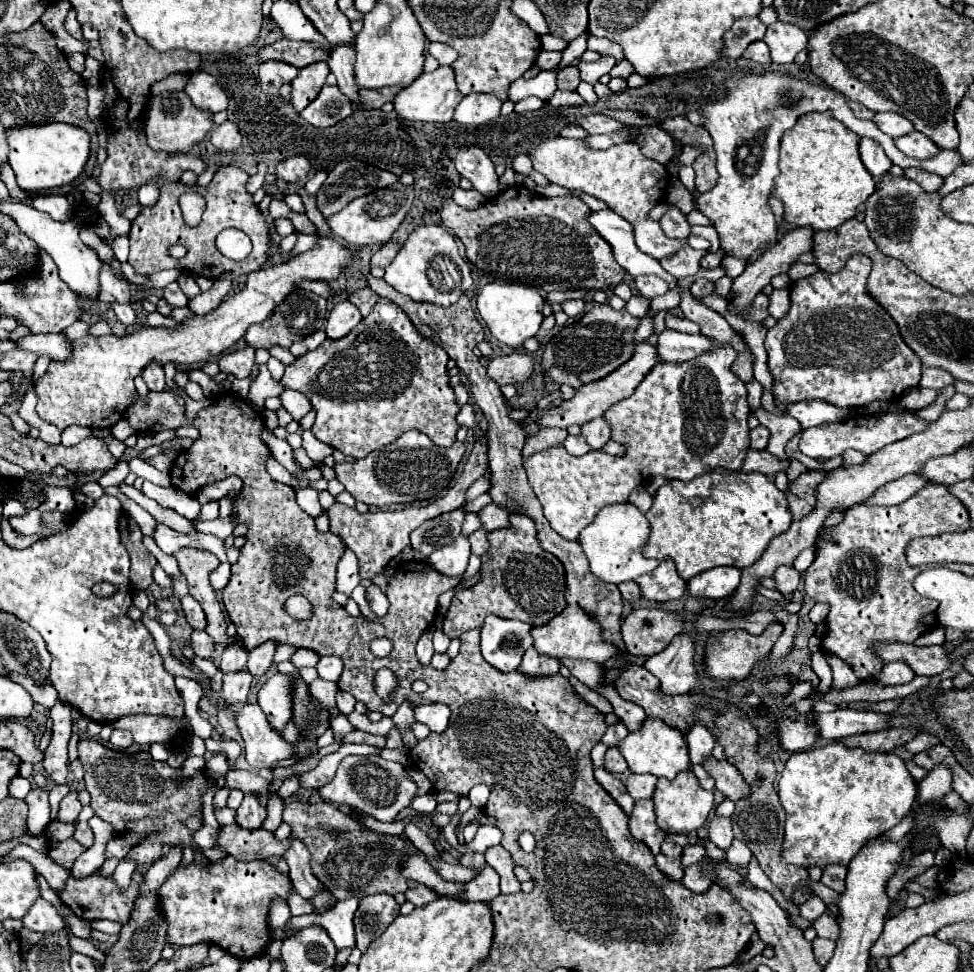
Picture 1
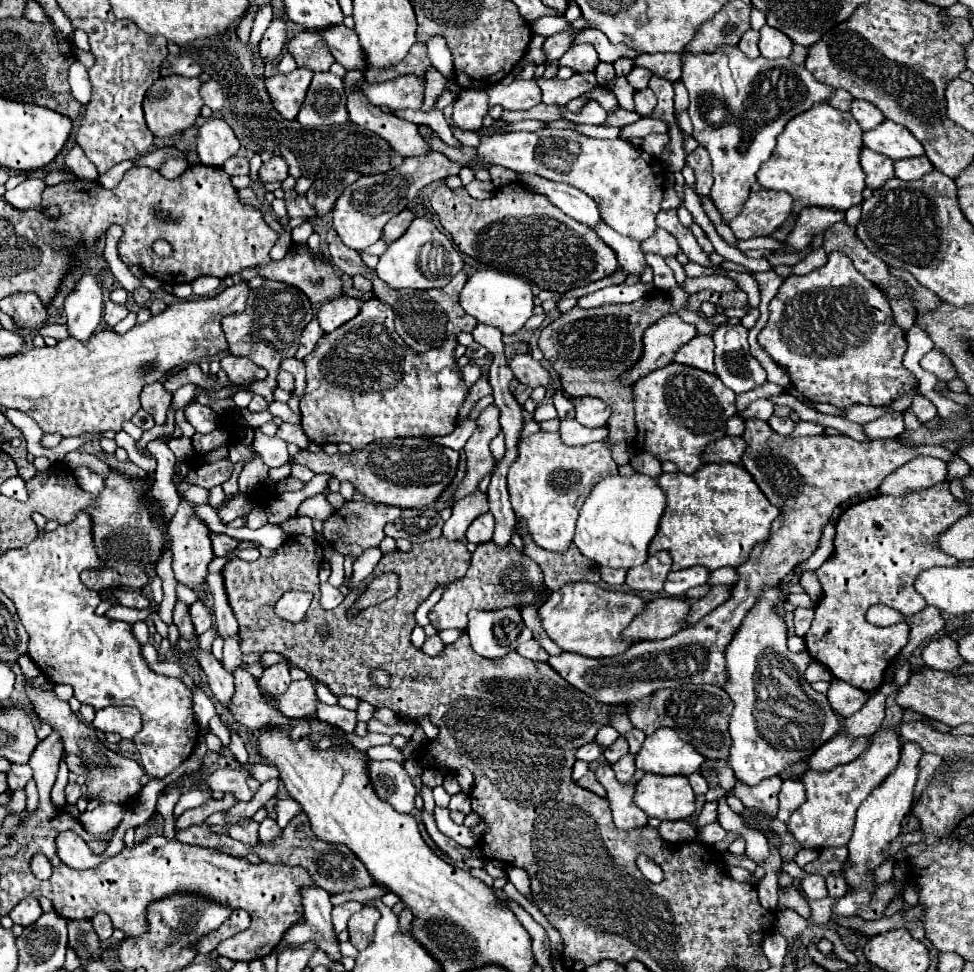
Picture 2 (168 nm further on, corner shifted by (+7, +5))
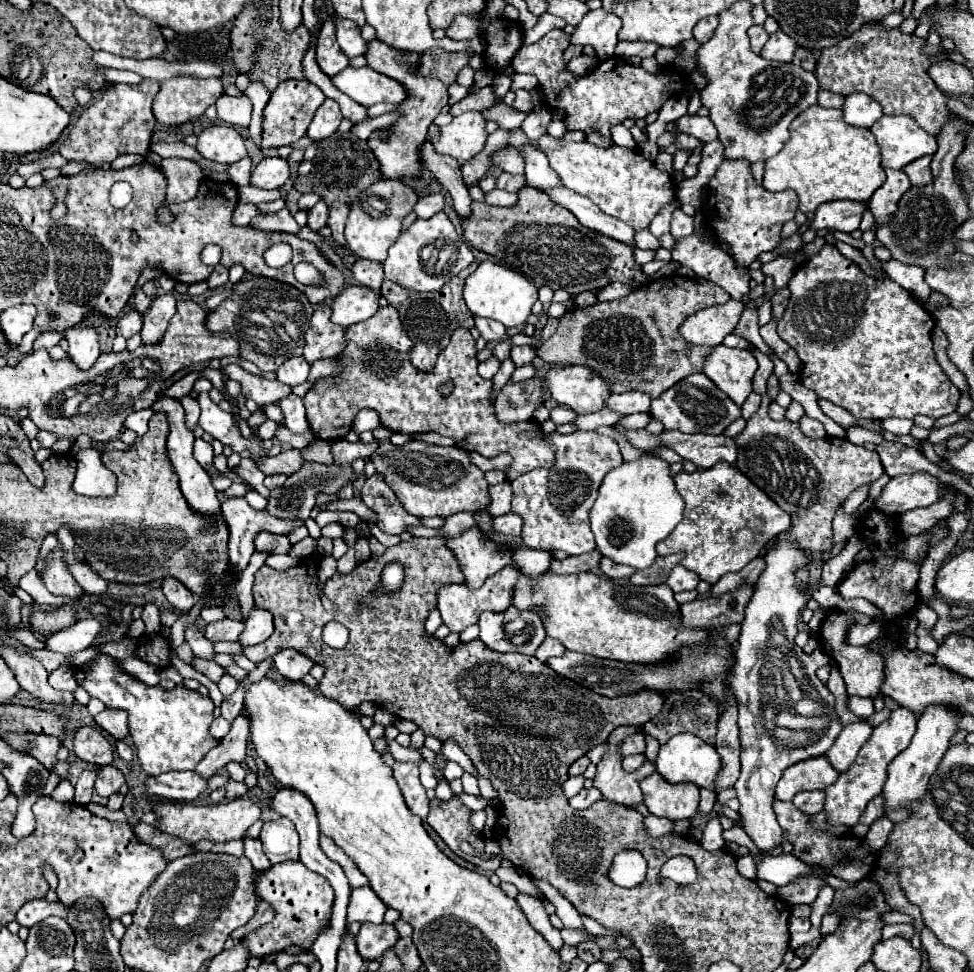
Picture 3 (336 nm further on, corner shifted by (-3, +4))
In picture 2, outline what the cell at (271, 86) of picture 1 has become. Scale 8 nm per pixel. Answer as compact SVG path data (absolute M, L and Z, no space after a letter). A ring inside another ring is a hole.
M276 18L276 20L270 22L268 30L264 32L264 36L260 40L260 56L262 56L262 60L274 62L280 56L284 42L286 42L286 26L284 26L284 20L282 18Z

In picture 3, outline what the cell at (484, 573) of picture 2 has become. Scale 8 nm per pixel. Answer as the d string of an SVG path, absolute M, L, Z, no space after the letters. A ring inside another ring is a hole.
M506 567L498 571L494 577L486 579L484 585L474 591L470 591L466 585L444 585L442 589L438 589L436 609L442 613L442 621L450 631L462 633L468 625L474 625L478 621L482 611L494 611L494 613L506 611L512 605L512 589L516 579L518 579L518 571L512 567Z

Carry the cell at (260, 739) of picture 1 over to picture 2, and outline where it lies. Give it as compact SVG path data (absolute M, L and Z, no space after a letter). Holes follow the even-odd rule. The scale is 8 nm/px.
M194 648L194 654L200 662L200 668L204 670L206 674L206 680L208 680L208 688L210 692L214 694L214 698L218 702L222 702L224 706L232 704L232 694L234 694L234 678L224 672L222 664L208 652L202 652L200 648Z

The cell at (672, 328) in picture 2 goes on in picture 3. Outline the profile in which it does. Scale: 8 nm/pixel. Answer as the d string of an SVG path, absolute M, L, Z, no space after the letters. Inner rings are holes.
M726 301L724 305L712 305L700 309L692 317L684 321L680 327L680 335L692 345L720 345L726 335L734 331L738 319L744 311L742 301Z

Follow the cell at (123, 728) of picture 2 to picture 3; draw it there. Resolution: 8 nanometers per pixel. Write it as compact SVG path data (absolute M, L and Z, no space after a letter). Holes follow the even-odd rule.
M104 709L94 717L96 725L102 727L106 733L110 733L114 739L122 739L128 735L128 717L126 711L118 709Z

